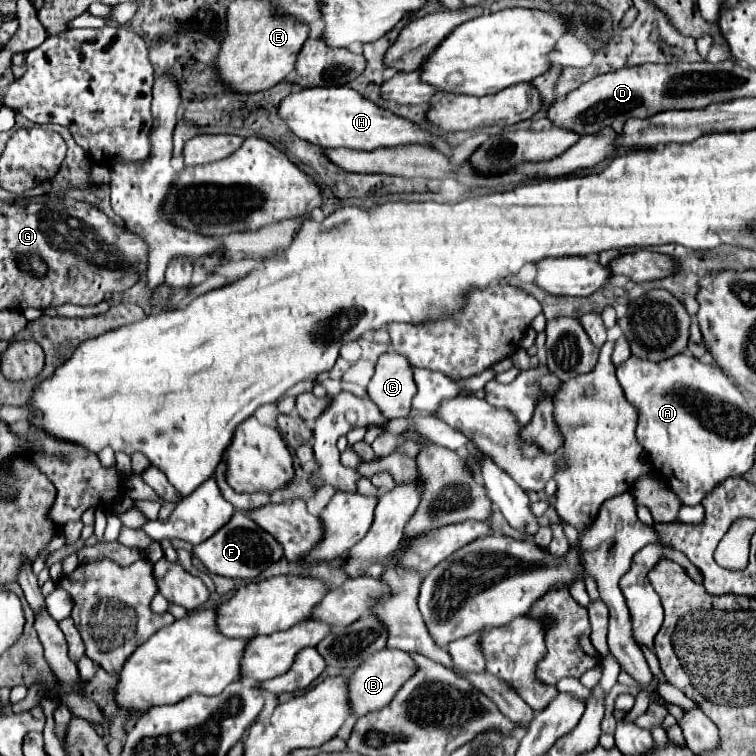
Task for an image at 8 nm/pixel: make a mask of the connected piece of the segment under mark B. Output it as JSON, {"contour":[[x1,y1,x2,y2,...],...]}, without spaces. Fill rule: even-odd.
{"contour":[[383,649,373,653,369,659,365,659,351,675,351,709,353,717,361,717,369,711,379,711,381,707,389,705,389,701,395,697,395,693,401,689,405,681,413,677,417,671,415,661,409,657,409,653,399,649]]}

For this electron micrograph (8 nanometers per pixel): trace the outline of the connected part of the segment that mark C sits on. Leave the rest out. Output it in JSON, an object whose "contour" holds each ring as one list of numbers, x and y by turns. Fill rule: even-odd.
{"contour":[[389,349,375,365,375,375,367,385,367,397,379,407,387,419,405,417,411,411,411,399,415,395,415,381,409,361]]}

